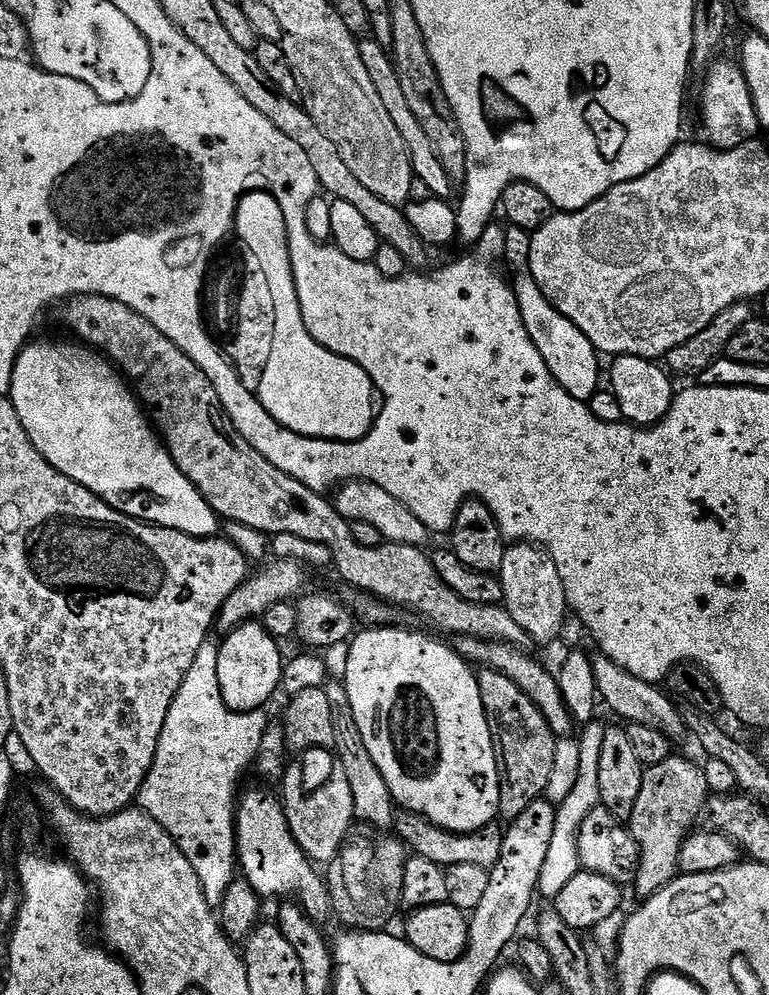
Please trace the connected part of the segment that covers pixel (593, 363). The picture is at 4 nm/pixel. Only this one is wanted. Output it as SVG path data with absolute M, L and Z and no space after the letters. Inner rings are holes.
M521 270L517 274L516 280L514 279L514 291L522 314L522 322L530 334L534 346L538 346L538 354L542 354L552 377L560 383L562 390L566 390L566 394L570 394L570 398L585 402L591 400L592 395L602 384L601 353L596 351L590 338L586 338L586 334L582 334L582 330L578 330L578 326L574 326L574 322L570 322L570 318L562 315L548 301L546 294L542 294L542 290L531 272Z

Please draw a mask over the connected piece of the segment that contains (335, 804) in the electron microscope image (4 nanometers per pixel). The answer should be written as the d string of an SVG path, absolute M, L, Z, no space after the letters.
M311 748L302 753L299 760L300 764L289 763L284 773L284 817L309 860L324 866L335 858L346 834L352 829L356 815L354 794L350 794L350 778L346 778L346 770L342 770L335 751Z

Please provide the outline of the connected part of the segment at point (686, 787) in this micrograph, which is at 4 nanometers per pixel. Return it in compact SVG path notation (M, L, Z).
M673 754L666 762L658 762L658 766L645 768L644 781L630 817L630 831L640 845L640 865L634 881L640 898L654 895L676 879L680 872L680 847L685 836L693 831L692 823L699 812L701 815L709 795L703 767L692 760L683 760L680 754Z

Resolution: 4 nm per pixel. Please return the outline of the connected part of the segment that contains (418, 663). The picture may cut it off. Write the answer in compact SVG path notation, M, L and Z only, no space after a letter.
M368 626L357 631L347 645L348 657L344 660L344 676L342 683L346 694L350 694L350 710L354 710L354 722L358 722L358 734L362 734L362 742L366 742L366 750L370 750L370 758L374 758L374 766L382 770L382 778L386 778L386 786L390 786L393 801L403 811L424 816L438 827L448 832L477 832L486 828L497 819L500 811L500 775L496 765L496 755L492 745L492 735L488 719L482 706L482 694L478 690L476 672L469 661L457 654L451 643L443 644L424 632L411 632L401 626Z

